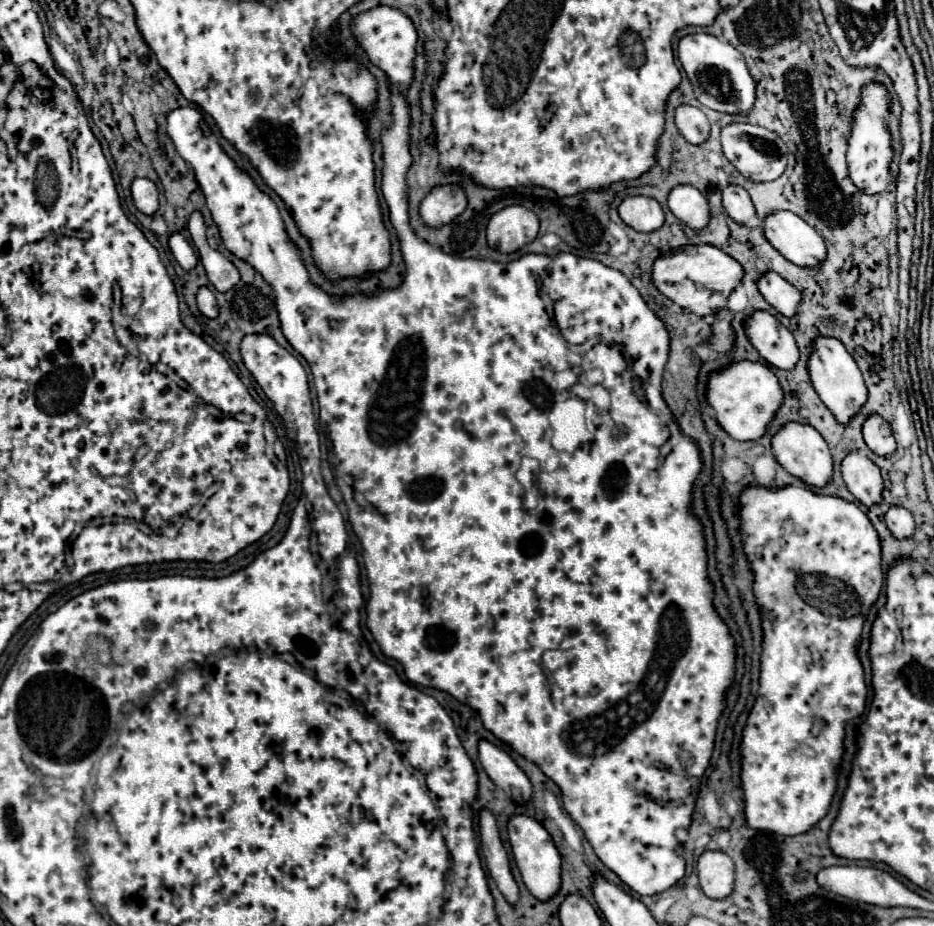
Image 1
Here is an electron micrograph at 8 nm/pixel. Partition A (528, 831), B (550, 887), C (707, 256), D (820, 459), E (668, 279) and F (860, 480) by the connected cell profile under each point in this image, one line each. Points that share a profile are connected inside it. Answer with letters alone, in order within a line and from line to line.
A B
C E
D
F

